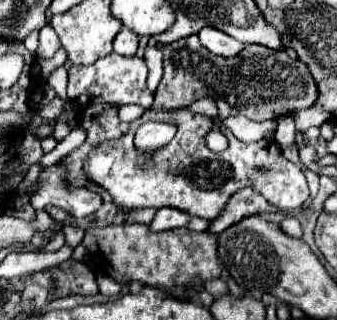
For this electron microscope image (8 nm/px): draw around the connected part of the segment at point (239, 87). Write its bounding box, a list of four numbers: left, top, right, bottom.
[151,36,317,122]

